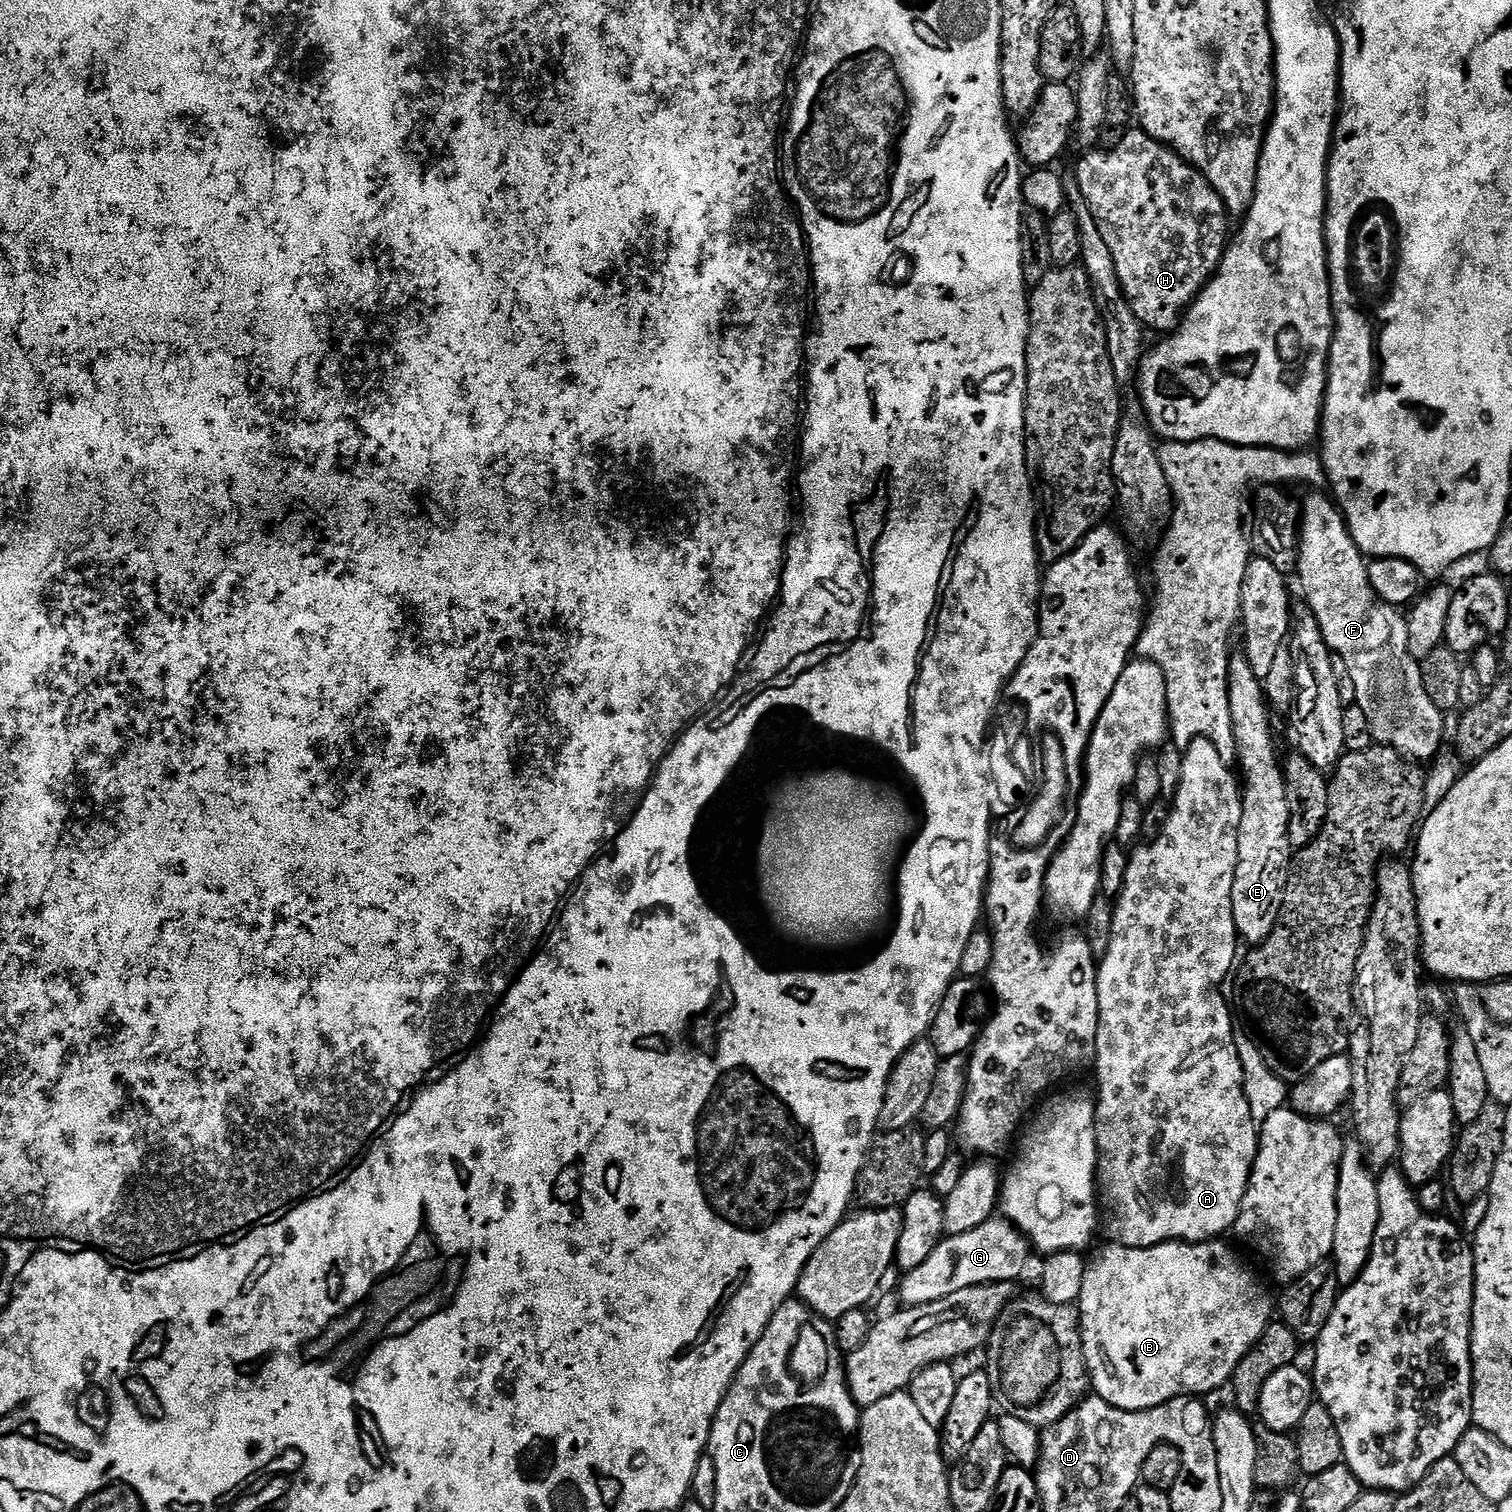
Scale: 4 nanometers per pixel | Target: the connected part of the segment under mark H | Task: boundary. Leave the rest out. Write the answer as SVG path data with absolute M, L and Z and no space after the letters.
M1143 130L1132 131L1125 131L1122 142L1118 142L1107 150L1085 151L1084 157L1076 164L1074 178L1082 190L1082 198L1086 198L1086 206L1090 206L1090 214L1094 214L1098 234L1102 234L1106 246L1110 246L1110 255L1114 258L1114 270L1118 270L1118 282L1130 302L1130 310L1134 310L1134 314L1139 318L1145 329L1152 331L1153 328L1154 331L1160 332L1159 334L1168 334L1184 319L1185 312L1196 301L1197 294L1203 290L1205 284L1216 273L1216 267L1220 264L1220 259L1224 257L1224 250L1230 243L1230 228L1228 232L1230 217L1222 198L1218 198L1218 194L1210 186L1210 182L1206 182L1206 178L1199 170L1185 162L1172 148L1167 148L1162 142L1150 138Z

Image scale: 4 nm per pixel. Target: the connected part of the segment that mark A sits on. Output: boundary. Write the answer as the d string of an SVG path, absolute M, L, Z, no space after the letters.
M1200 736L1183 749L1182 778L1176 797L1170 802L1171 811L1158 838L1141 843L1131 849L1126 866L1126 882L1122 894L1115 897L1112 913L1114 930L1110 934L1110 946L1106 954L1099 957L1096 969L1098 986L1098 1042L1096 1043L1096 1186L1098 1204L1102 1209L1102 1228L1108 1231L1108 1240L1124 1244L1128 1248L1152 1248L1155 1244L1166 1244L1178 1240L1200 1244L1204 1240L1223 1237L1236 1227L1236 1219L1242 1206L1242 1198L1248 1189L1252 1163L1256 1161L1256 1150L1260 1146L1258 1127L1252 1121L1250 1103L1243 1092L1243 1068L1235 1046L1238 1033L1234 1027L1234 1012L1229 1001L1220 993L1220 983L1229 979L1236 960L1238 937L1234 926L1234 874L1238 866L1238 834L1242 822L1242 784L1237 773L1228 769L1224 756L1219 752L1217 741Z

